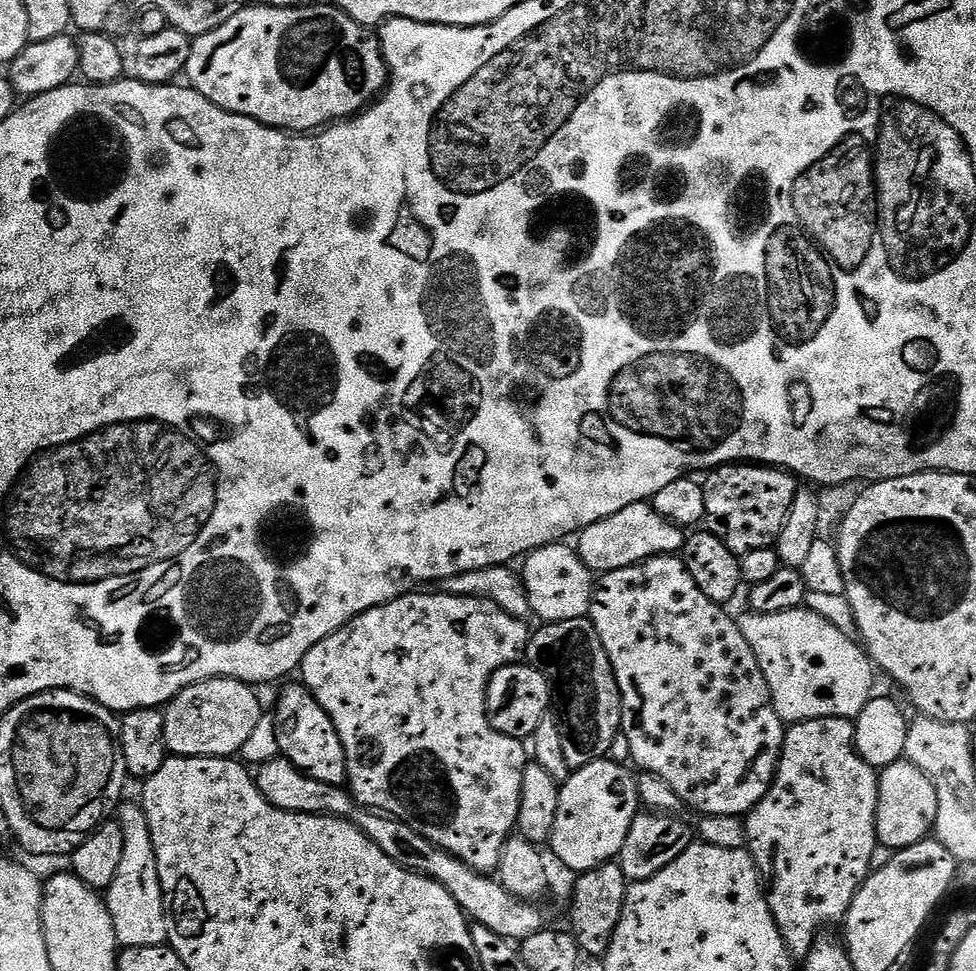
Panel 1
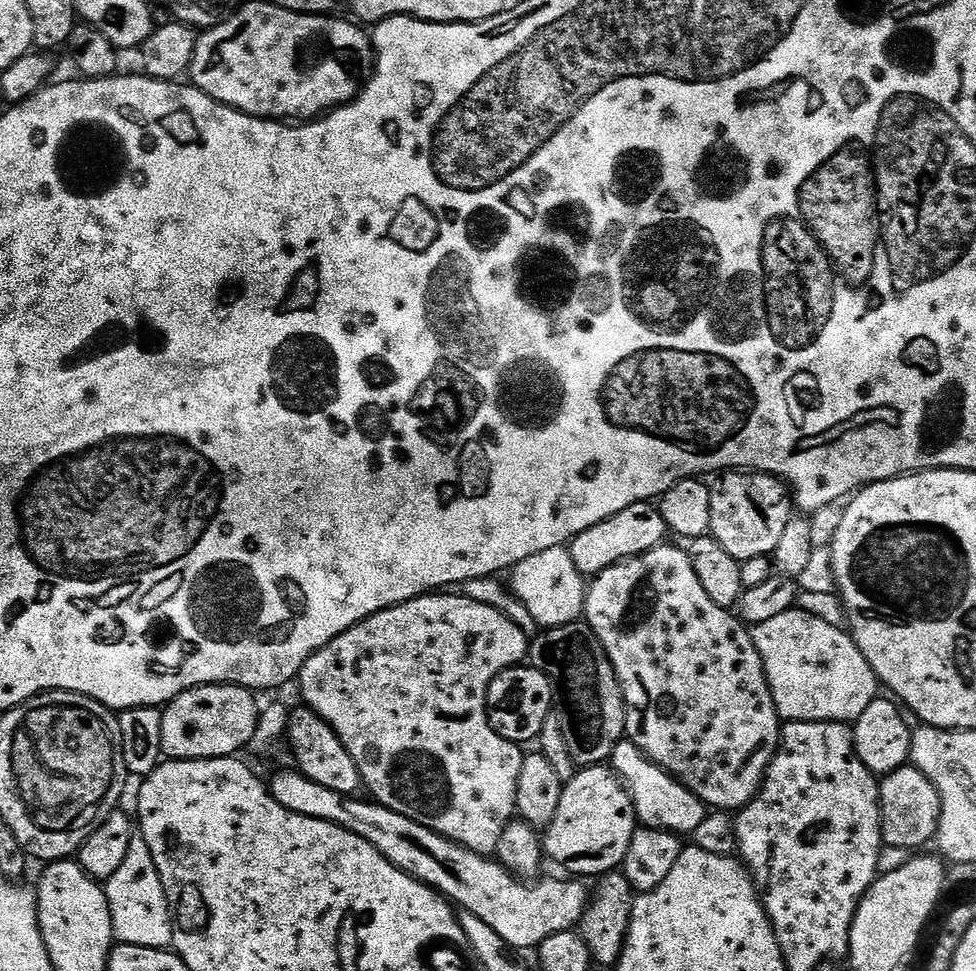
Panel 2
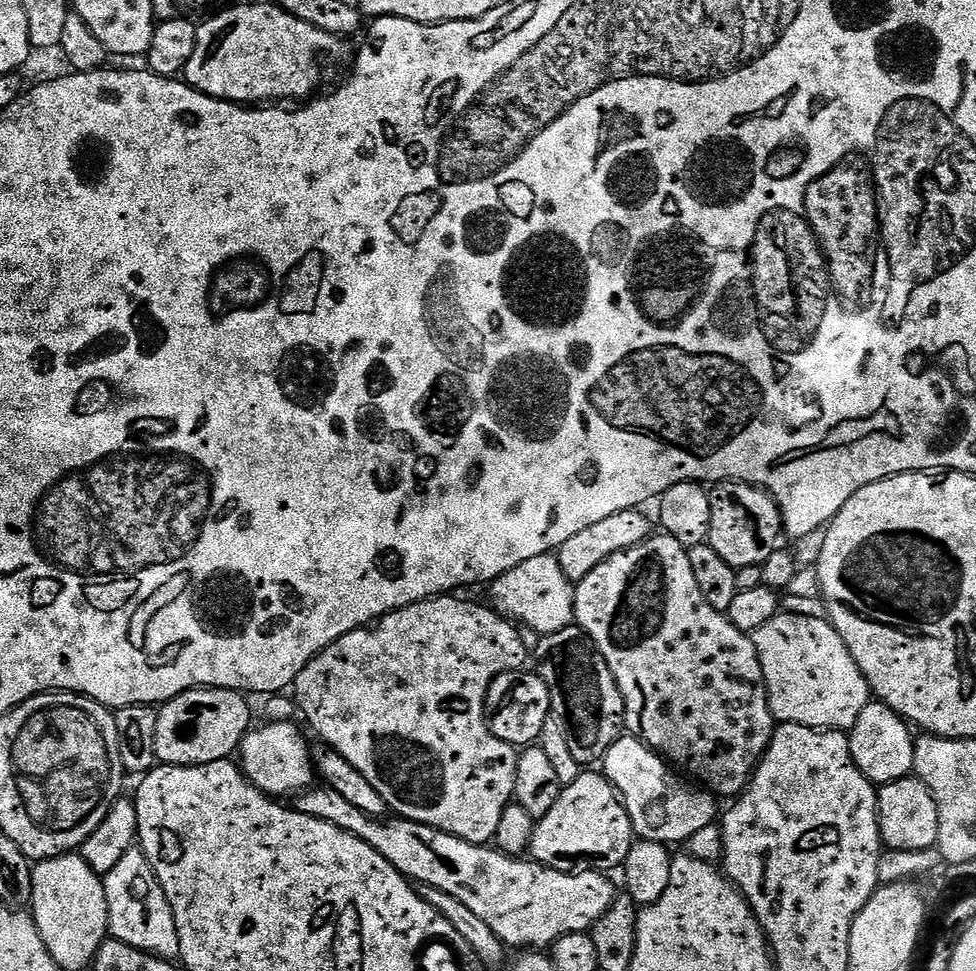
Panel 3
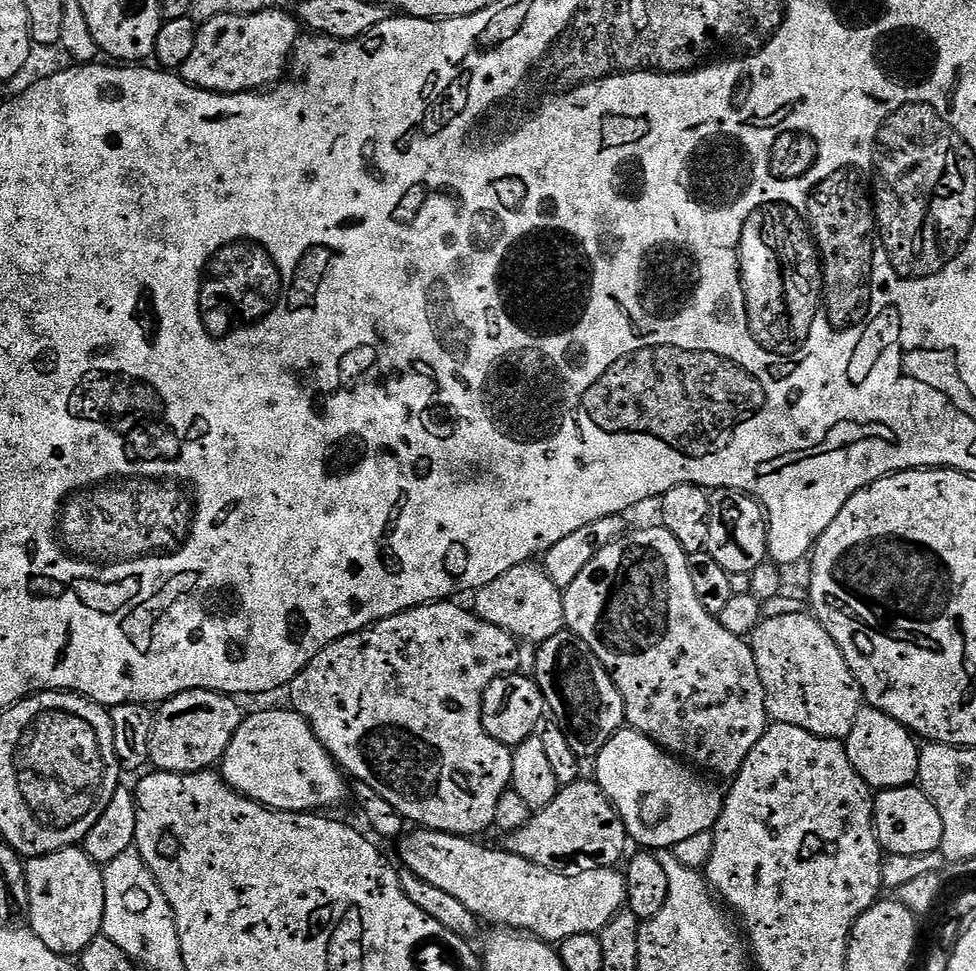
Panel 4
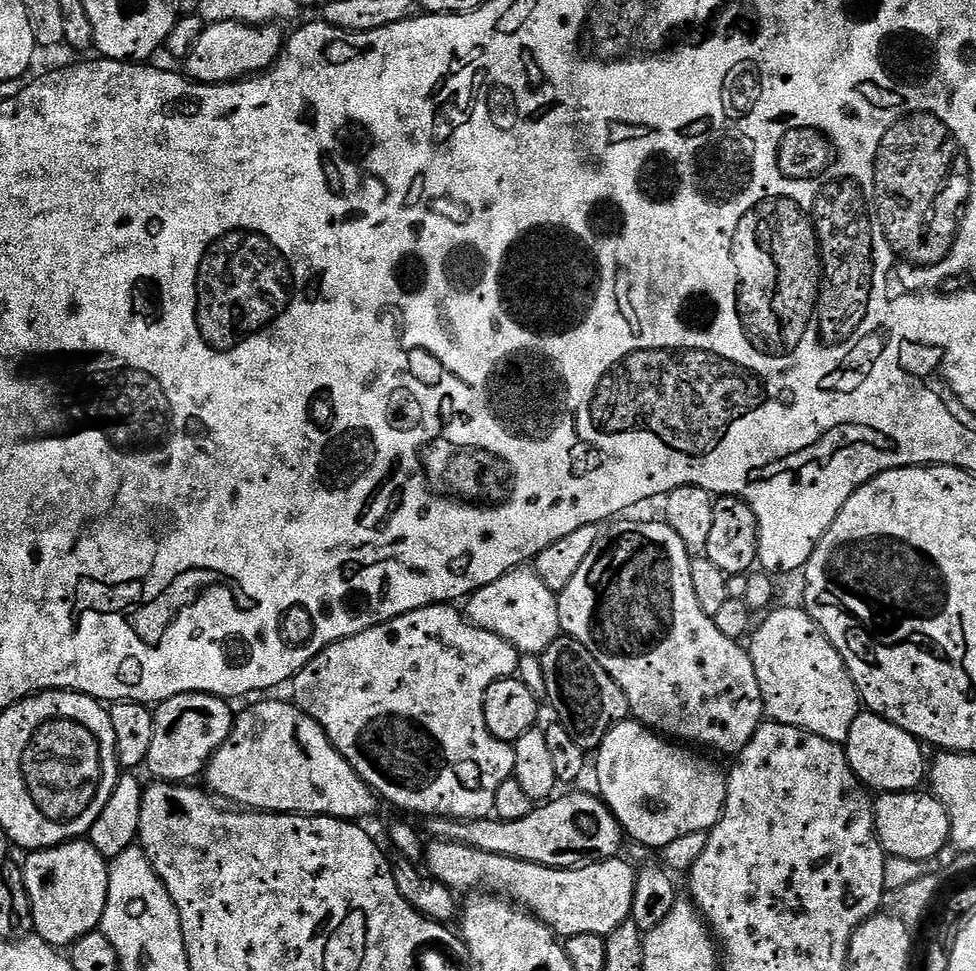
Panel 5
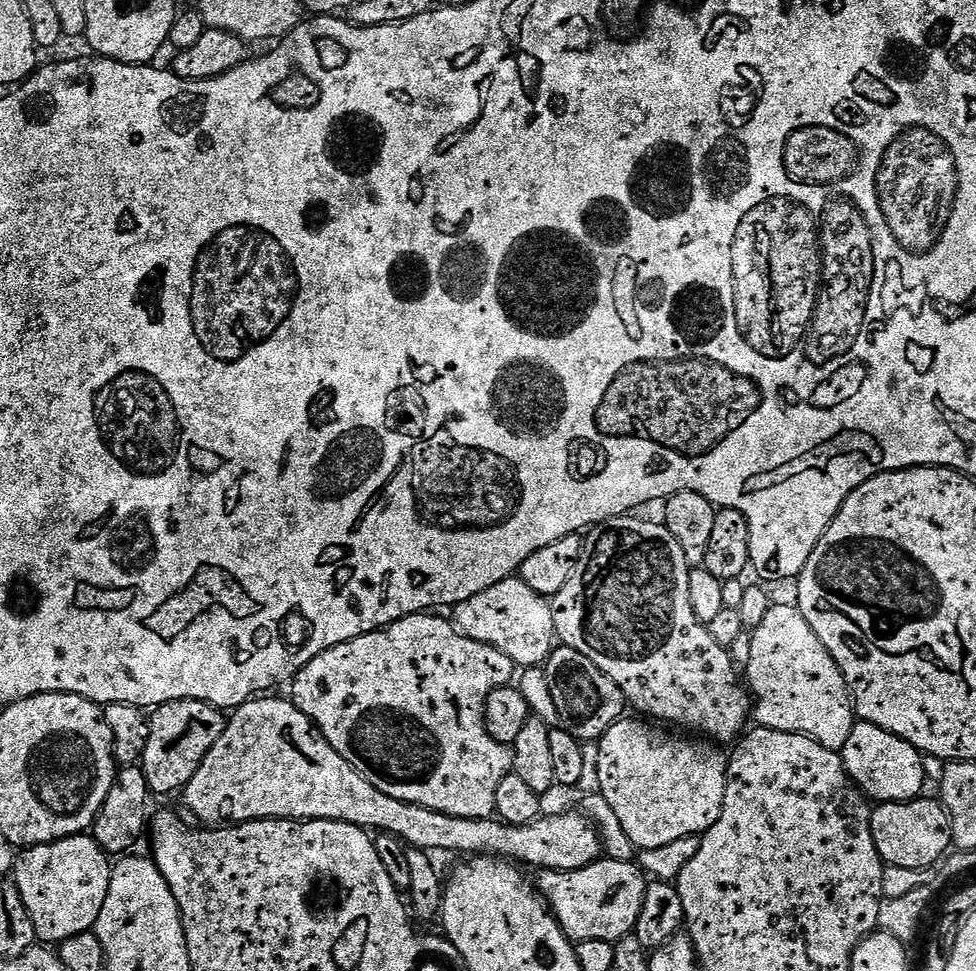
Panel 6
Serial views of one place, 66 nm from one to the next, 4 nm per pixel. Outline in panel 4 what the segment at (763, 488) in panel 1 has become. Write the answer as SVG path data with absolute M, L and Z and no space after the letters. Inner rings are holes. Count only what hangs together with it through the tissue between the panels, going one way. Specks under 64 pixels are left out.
M717 488L711 493L710 538L706 551L730 574L752 573L769 559L768 518L764 507L747 492Z

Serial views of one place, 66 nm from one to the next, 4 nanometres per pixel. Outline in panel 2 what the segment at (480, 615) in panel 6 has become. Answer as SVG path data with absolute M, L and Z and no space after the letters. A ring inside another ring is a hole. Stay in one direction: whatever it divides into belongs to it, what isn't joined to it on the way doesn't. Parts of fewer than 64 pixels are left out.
M567 547L542 550L534 558L526 558L511 569L512 592L516 600L528 611L528 616L541 629L557 628L577 623L584 615L586 578L574 566L572 553Z

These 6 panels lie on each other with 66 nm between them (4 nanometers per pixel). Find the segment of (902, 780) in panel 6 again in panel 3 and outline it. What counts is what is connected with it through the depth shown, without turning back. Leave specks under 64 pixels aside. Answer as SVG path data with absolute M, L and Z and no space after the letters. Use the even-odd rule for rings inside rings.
M869 702L866 710L858 714L858 722L854 722L848 741L858 770L862 770L862 774L866 774L866 778L877 786L900 780L914 769L916 742L913 729L909 721L890 706Z

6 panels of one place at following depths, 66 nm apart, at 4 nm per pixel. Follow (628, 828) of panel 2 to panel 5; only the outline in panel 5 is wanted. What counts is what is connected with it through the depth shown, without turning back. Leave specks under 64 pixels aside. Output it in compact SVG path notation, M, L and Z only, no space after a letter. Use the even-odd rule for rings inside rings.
M572 792L569 796L563 794L533 807L526 818L517 820L497 820L485 818L482 820L451 820L448 816L434 816L427 821L429 837L432 840L449 840L455 844L465 844L474 850L486 850L486 854L502 854L506 858L518 858L526 862L534 862L551 868L581 868L597 864L603 860L614 860L621 855L620 836L622 829L616 816L599 795L587 796L584 792Z

